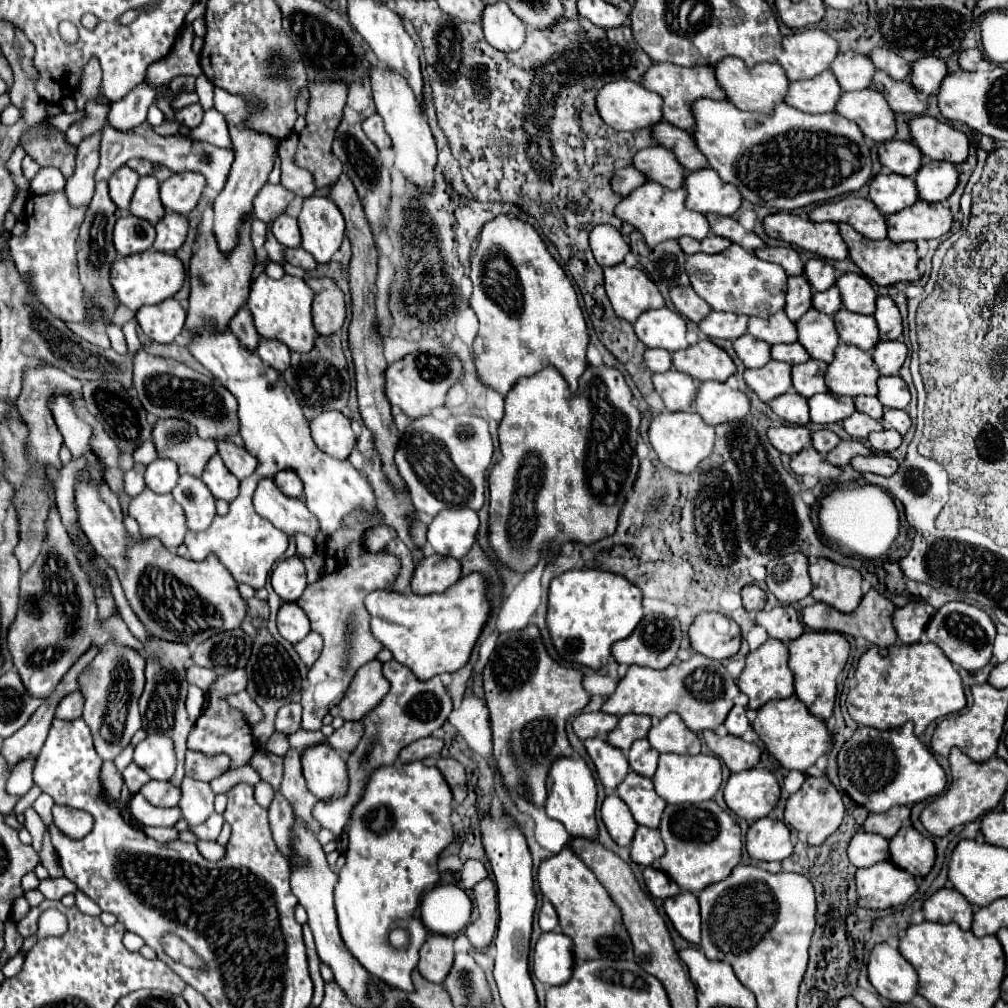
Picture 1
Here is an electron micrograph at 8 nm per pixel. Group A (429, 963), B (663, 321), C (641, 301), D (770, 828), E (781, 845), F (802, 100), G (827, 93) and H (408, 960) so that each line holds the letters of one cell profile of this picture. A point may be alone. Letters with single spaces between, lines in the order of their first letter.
A
B
C
D E
F G
H

